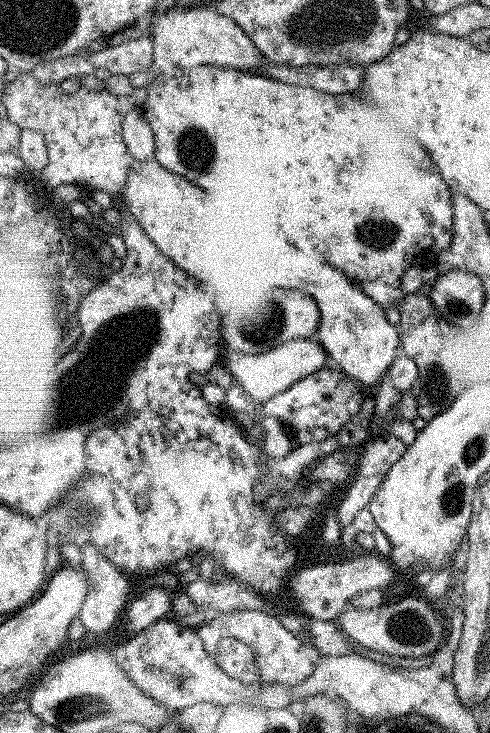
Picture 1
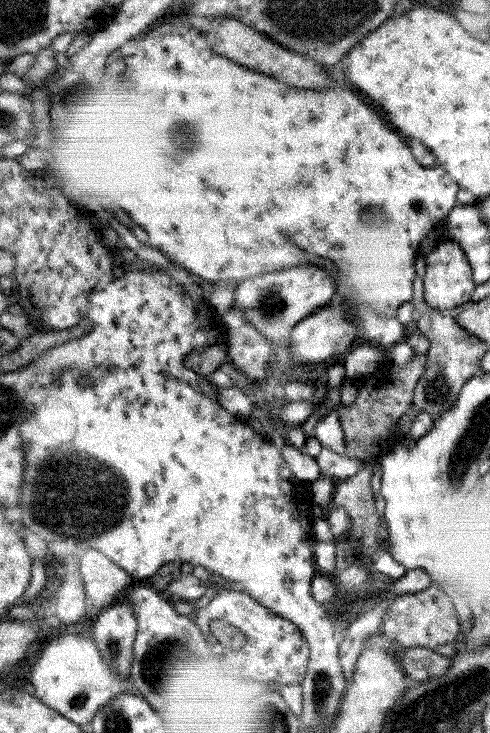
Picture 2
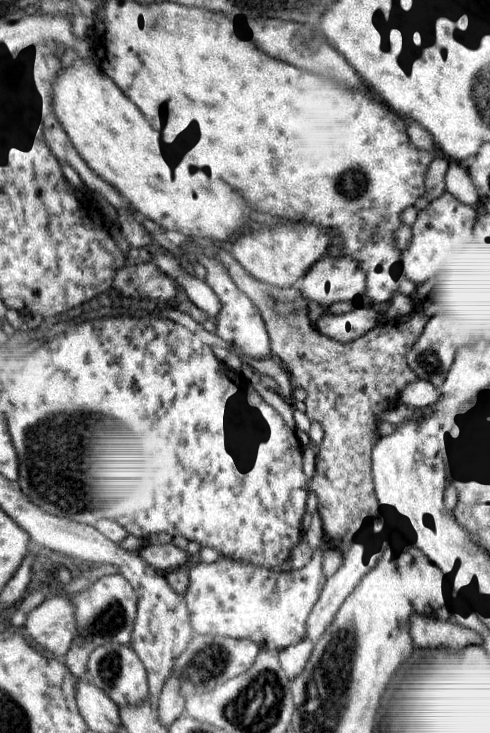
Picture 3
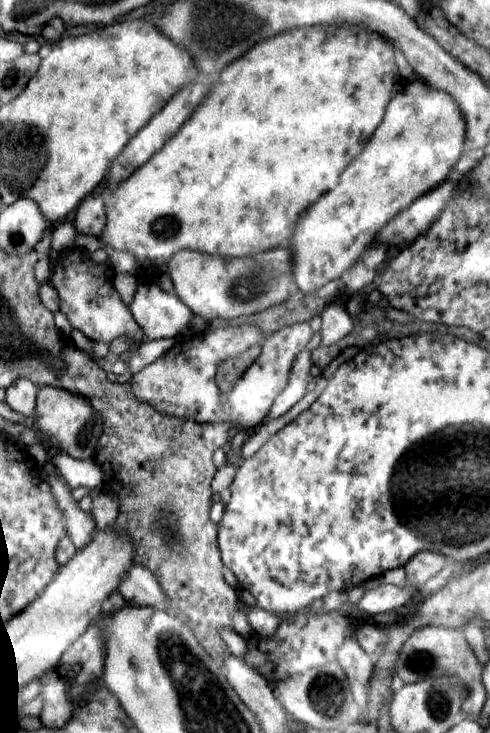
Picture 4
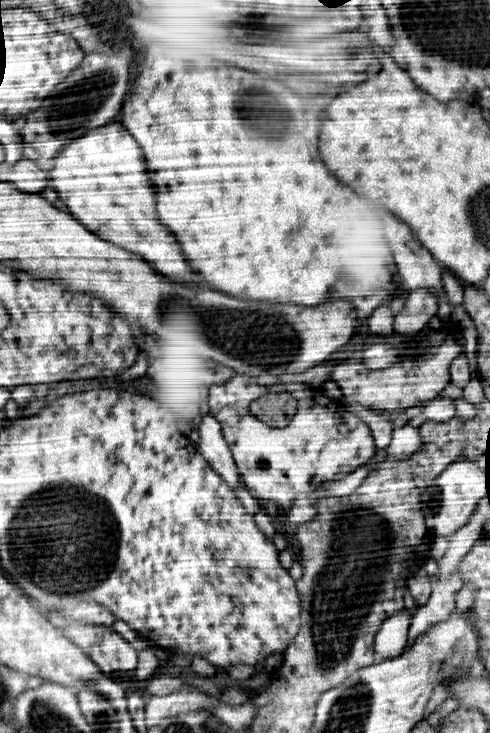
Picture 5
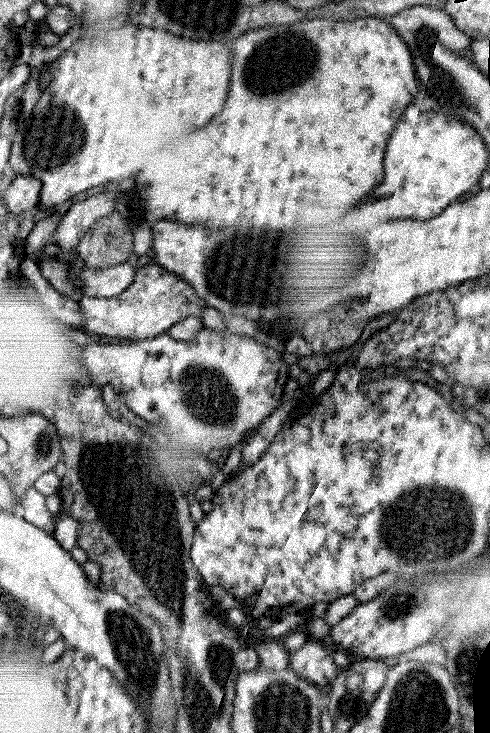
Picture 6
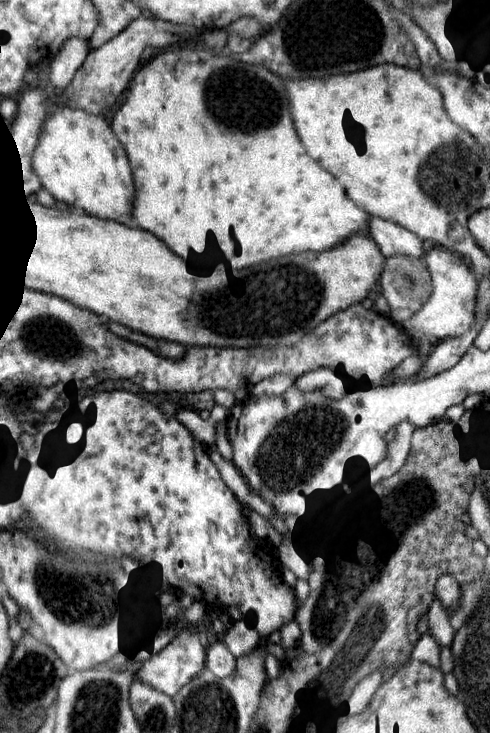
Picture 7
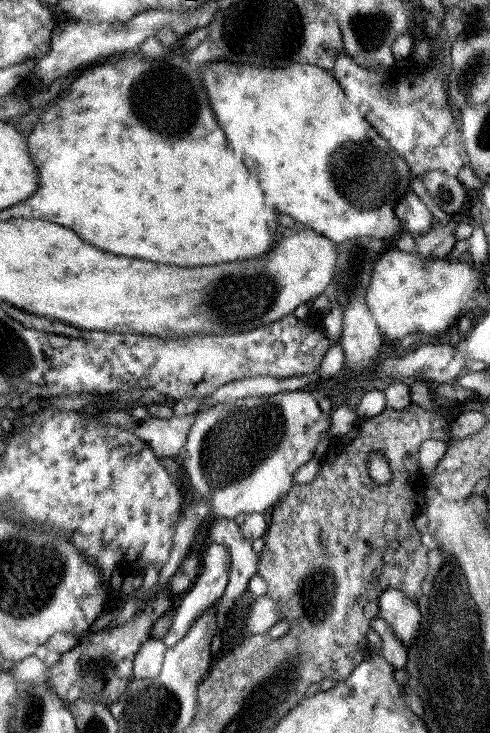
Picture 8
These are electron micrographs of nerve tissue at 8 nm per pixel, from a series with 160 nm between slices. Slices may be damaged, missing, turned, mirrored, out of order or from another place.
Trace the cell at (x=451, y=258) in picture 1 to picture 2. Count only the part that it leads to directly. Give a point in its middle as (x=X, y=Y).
(x=467, y=226)

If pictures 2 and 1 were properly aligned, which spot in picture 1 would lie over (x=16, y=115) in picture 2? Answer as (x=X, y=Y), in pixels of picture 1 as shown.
(x=17, y=128)

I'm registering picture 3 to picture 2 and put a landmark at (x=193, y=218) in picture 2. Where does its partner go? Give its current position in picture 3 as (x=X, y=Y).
(x=182, y=184)

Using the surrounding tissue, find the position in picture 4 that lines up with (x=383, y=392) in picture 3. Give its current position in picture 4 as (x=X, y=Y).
(x=133, y=450)

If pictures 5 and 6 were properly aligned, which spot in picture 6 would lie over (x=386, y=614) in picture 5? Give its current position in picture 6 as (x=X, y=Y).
(x=99, y=540)

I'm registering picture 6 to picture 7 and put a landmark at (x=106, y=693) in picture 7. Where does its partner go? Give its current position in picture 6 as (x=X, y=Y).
(x=399, y=685)

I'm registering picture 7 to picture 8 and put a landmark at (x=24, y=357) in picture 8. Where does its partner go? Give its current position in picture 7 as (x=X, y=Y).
(x=86, y=358)

